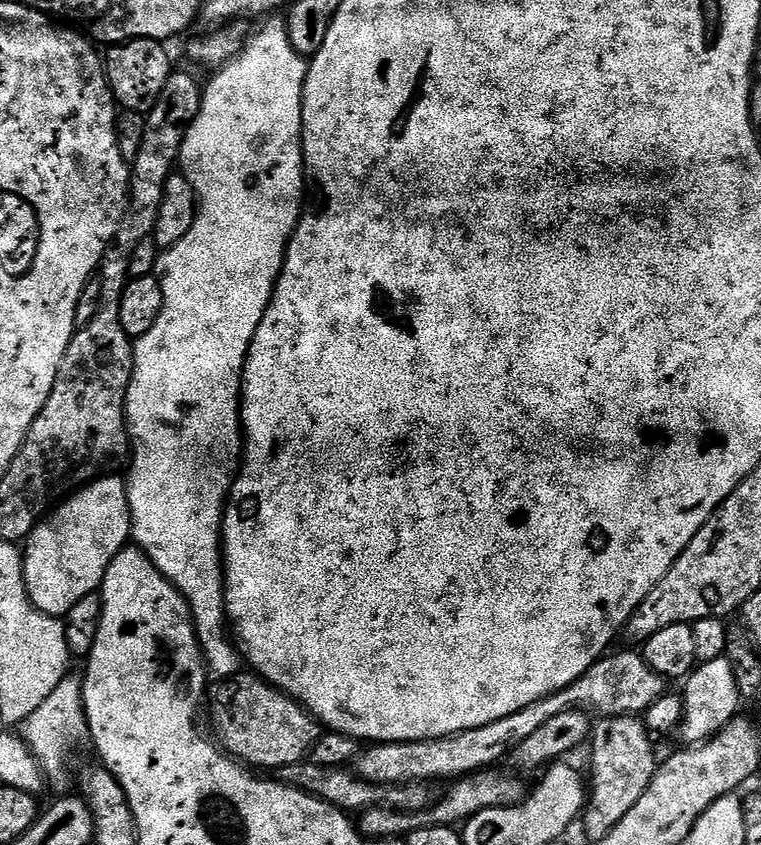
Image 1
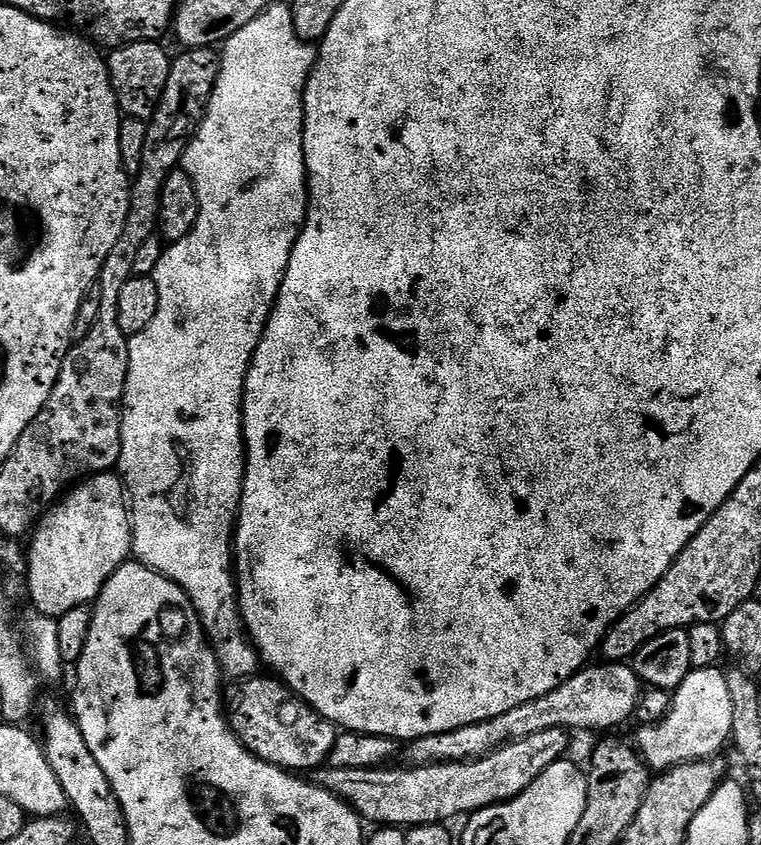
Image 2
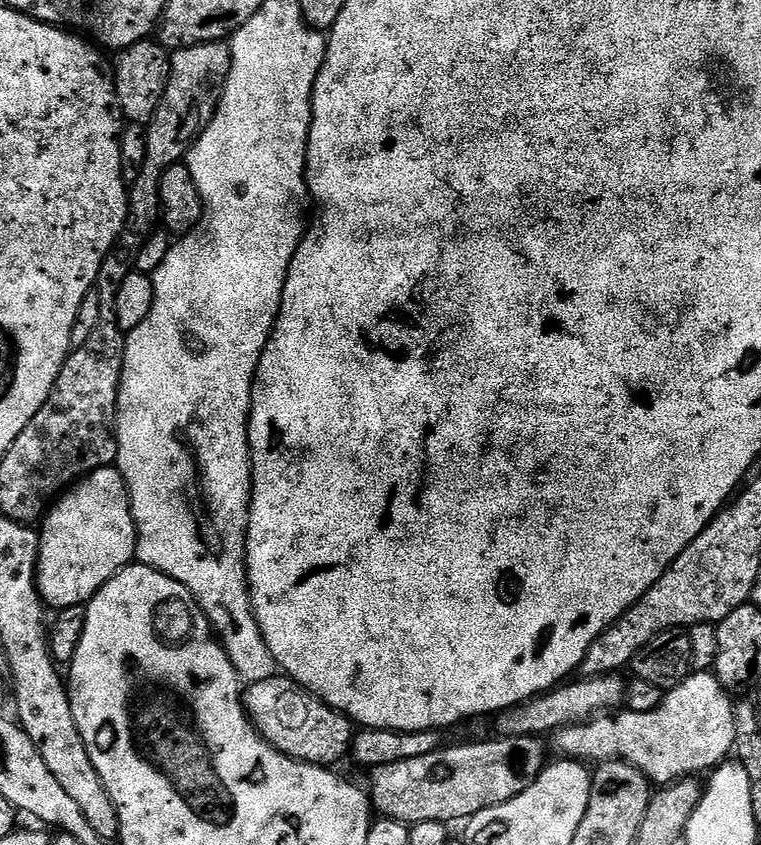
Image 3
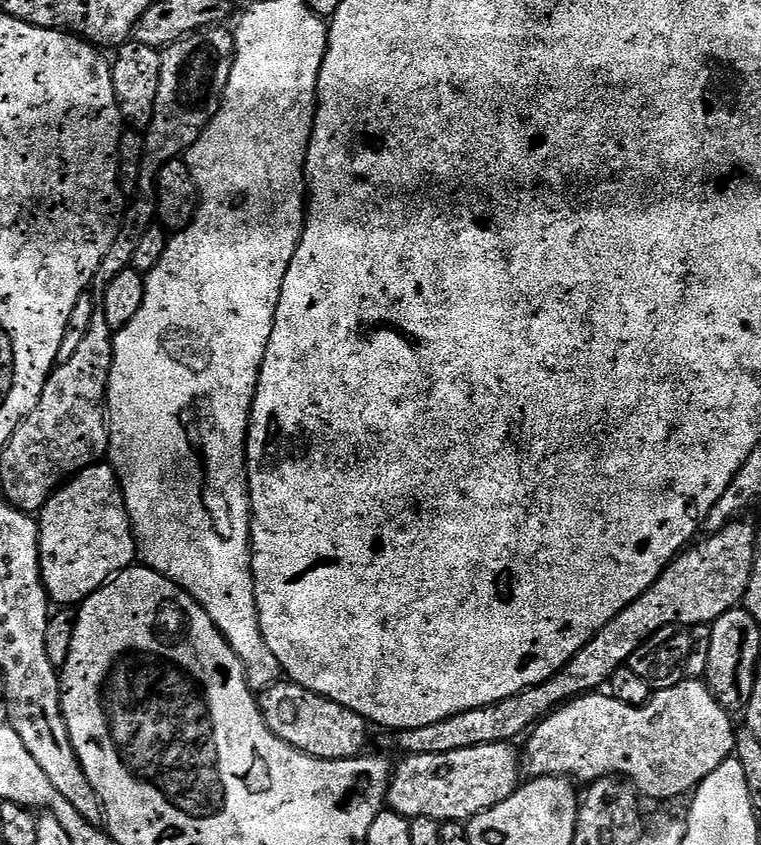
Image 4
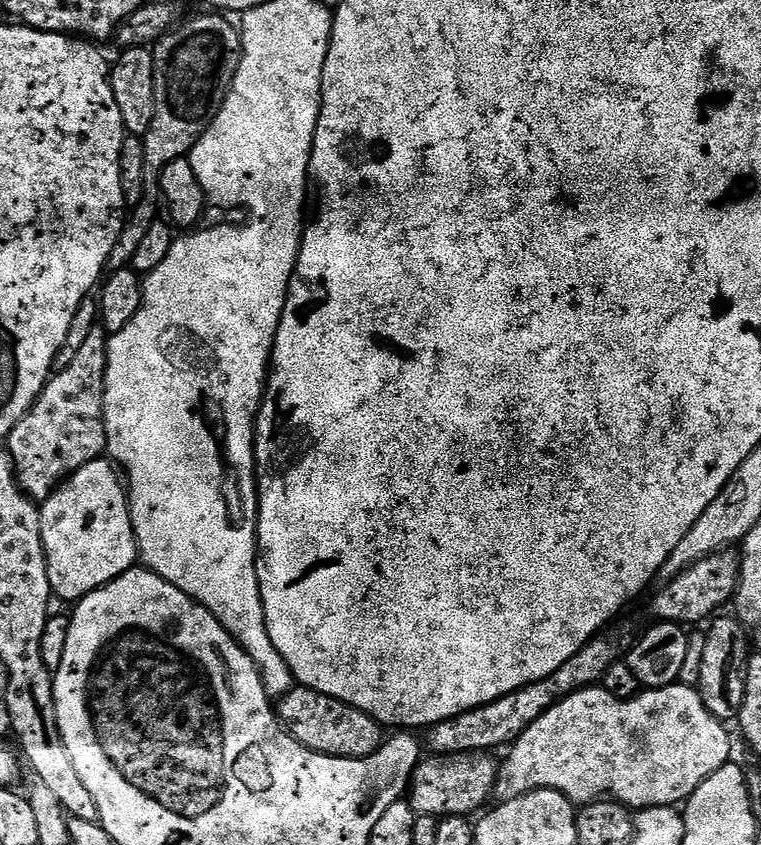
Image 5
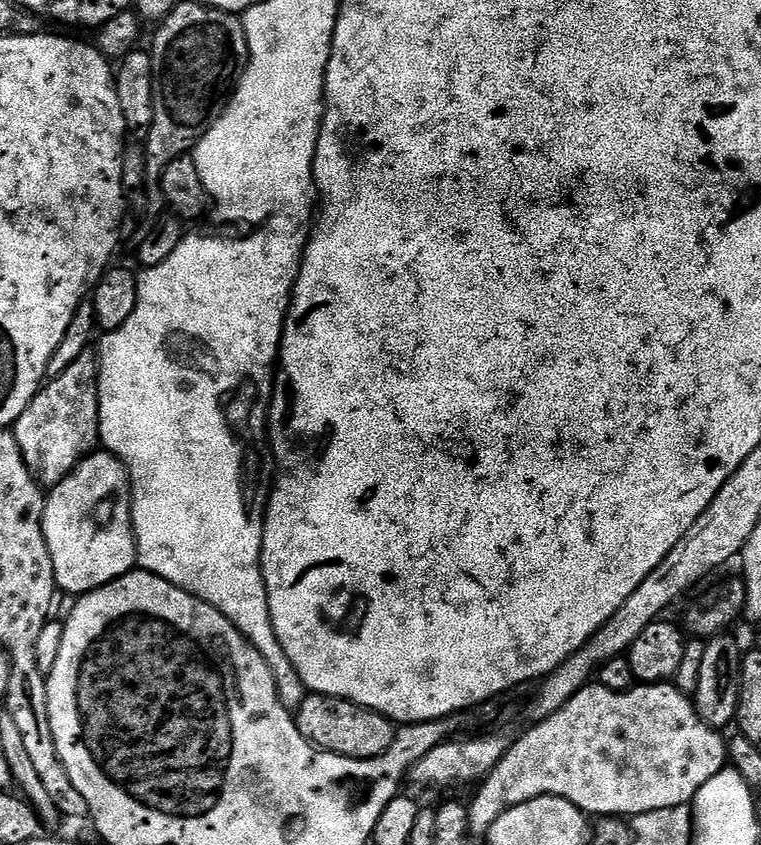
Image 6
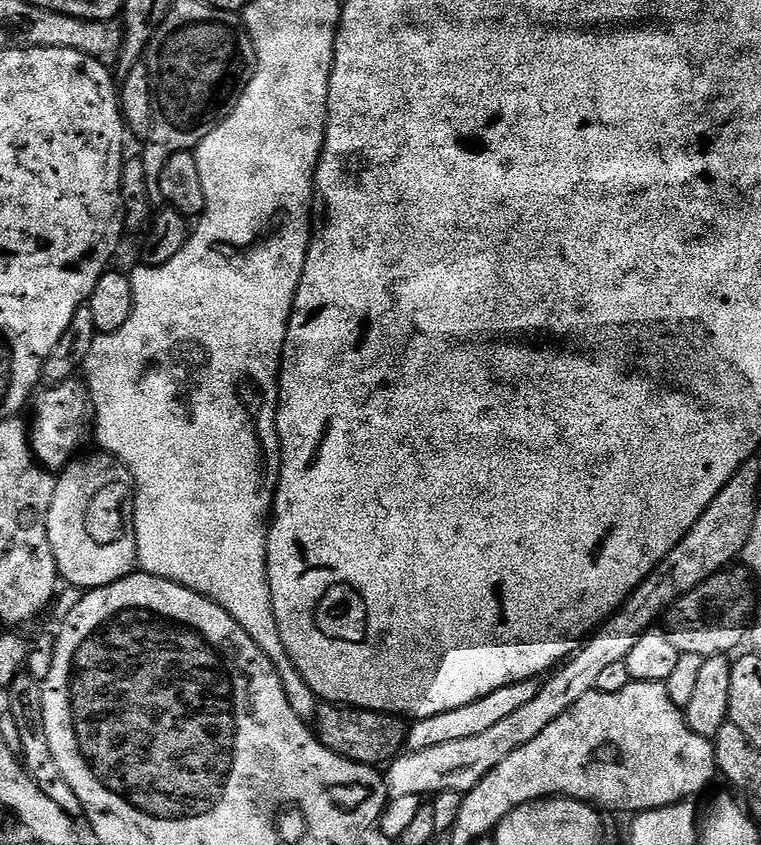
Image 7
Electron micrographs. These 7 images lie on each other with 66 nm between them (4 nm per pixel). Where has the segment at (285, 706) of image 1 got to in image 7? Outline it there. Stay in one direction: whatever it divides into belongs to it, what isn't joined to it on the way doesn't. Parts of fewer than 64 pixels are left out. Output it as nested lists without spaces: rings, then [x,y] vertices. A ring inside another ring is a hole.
[[[331,702],[317,707],[314,721],[316,737],[331,752],[359,764],[384,766],[405,751],[409,725],[390,712],[375,712],[369,708],[353,708]]]

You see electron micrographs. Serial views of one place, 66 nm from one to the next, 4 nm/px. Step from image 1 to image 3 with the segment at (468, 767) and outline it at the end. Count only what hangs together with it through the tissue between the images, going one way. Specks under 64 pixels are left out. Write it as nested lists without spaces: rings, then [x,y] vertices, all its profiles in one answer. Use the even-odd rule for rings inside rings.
[[[623,675],[590,676],[576,678],[539,695],[531,700],[503,713],[499,717],[501,737],[534,736],[543,737],[543,732],[555,734],[569,724],[583,724],[603,713],[605,710],[616,710],[626,700],[626,680]],[[576,680],[576,681],[575,681]],[[573,683],[573,684],[572,684]],[[620,704],[620,705],[619,705]]]

